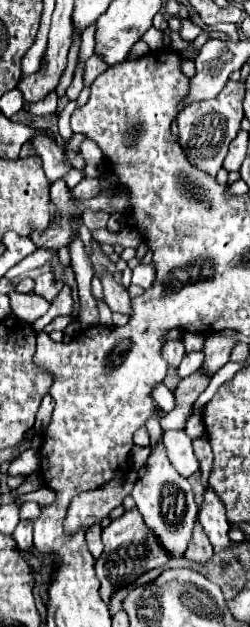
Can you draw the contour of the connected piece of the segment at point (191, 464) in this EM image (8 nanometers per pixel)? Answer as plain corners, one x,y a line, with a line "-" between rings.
170,430
164,434
166,450
170,454
170,462
182,476
190,476
198,470
198,458
192,452
192,440
186,436
184,430

